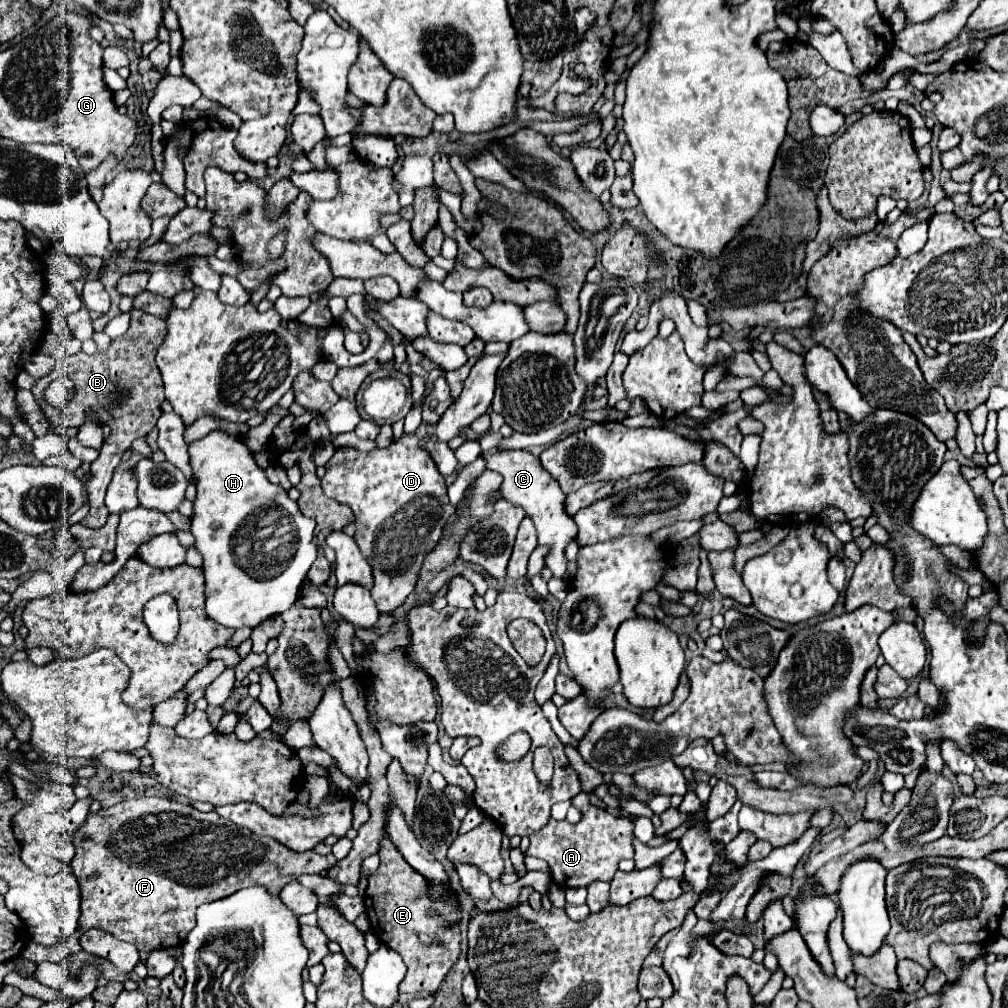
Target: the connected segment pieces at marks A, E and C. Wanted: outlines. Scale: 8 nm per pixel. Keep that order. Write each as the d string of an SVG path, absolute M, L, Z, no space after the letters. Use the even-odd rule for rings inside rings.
M579 793L571 800L575 807L583 809L583 819L575 825L569 821L549 819L545 827L531 835L527 857L539 857L549 863L551 879L559 887L587 887L594 881L610 883L621 859L633 857L633 823L627 817L613 817L605 809L591 805L587 793Z
M389 839L381 841L379 857L381 865L371 873L365 891L365 911L371 921L371 929L375 931L379 941L397 951L407 965L407 975L399 987L401 993L433 993L439 989L441 981L459 957L459 899L455 897L451 903L431 901L425 877L419 875L399 855L399 851L395 851L395 845ZM449 923L453 925L447 927ZM419 933L427 933L429 937L435 935L443 941L443 945L431 943L425 947L417 939Z
M493 447L489 451L481 451L481 457L485 459L487 469L503 475L503 483L501 483L503 497L509 503L523 507L525 513L533 519L539 545L547 545L551 549L545 563L553 571L553 577L565 577L565 569L567 569L565 547L575 539L577 527L575 527L575 521L565 511L565 493L559 489L559 483L543 469L539 457L535 457L525 449L515 451L515 449Z

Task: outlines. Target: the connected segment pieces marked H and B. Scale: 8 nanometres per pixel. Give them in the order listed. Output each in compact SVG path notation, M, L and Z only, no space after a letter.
M213 431L209 433L207 437L203 439L197 439L189 445L189 455L191 455L191 467L193 467L193 475L197 477L197 499L195 499L195 515L191 519L191 533L195 535L195 547L197 551L203 555L205 563L203 563L203 573L205 573L205 613L215 619L217 623L225 625L225 627L233 627L233 629L239 629L239 627L257 627L259 623L263 623L265 619L273 617L273 615L279 615L283 611L287 611L295 601L297 601L297 595L299 595L299 589L303 585L303 581L307 579L307 571L311 569L313 561L317 559L317 545L313 543L313 531L315 531L315 521L309 519L309 517L303 517L299 513L299 507L295 501L291 501L287 497L287 491L283 491L281 487L277 485L271 485L265 477L265 471L259 469L255 465L255 459L253 459L253 453L249 451L249 447L233 437L233 435L227 435L223 431Z
M131 309L129 313L131 313L129 331L123 337L113 339L105 351L97 351L95 355L85 355L83 351L77 355L71 355L71 357L67 355L63 361L55 363L55 367L49 375L37 379L37 383L31 389L31 393L35 395L35 401L37 401L39 397L43 397L43 391L47 389L47 385L51 381L55 381L59 375L63 375L61 369L67 367L69 377L77 383L77 399L65 411L57 411L51 405L43 405L41 411L45 415L45 419L53 427L73 427L73 419L81 419L81 415L85 417L87 411L95 411L97 419L105 419L105 423L111 427L111 435L107 437L107 441L101 449L101 457L97 457L91 463L91 479L87 483L89 513L81 521L81 525L87 525L91 529L99 529L107 521L109 511L107 511L103 499L105 499L107 483L111 481L113 469L121 463L121 457L131 447L131 443L135 439L147 435L156 426L161 417L161 405L165 401L163 381L161 381L159 369L155 365L155 351L159 349L159 343L163 343L165 335L167 335L165 321L155 315L145 313L141 309Z

